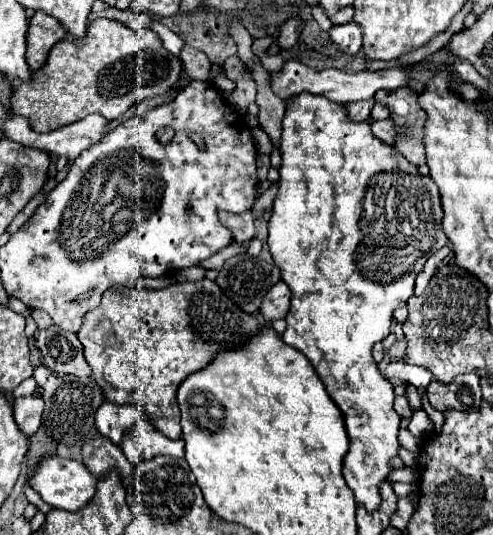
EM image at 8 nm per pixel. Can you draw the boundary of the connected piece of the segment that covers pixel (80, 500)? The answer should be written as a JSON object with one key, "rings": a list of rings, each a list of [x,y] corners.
{"rings":[[[61,456],[43,458],[39,462],[35,474],[29,480],[29,484],[41,494],[41,498],[49,506],[61,508],[61,510],[67,510],[67,512],[79,512],[83,506],[87,506],[97,492],[97,482],[99,482],[99,478],[95,478],[83,466],[83,462],[77,462],[77,460],[71,460],[71,458],[61,458]]]}

